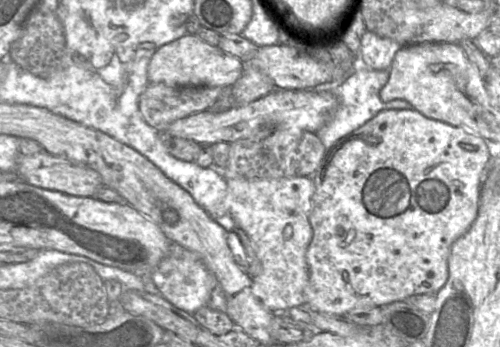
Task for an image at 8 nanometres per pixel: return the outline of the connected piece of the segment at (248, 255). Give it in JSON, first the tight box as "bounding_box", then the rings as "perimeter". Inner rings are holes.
{"bounding_box":[227,227,261,278],"perimeter":[[[238,227],[227,233],[227,243],[235,263],[252,278],[261,272],[261,262],[248,235]]]}

